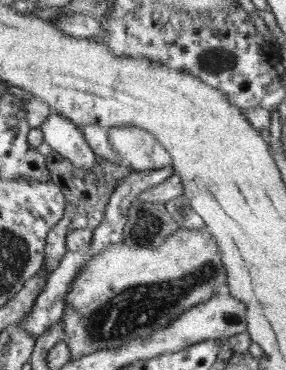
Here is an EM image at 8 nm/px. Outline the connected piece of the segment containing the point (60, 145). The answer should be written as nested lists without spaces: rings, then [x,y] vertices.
[[[49,113],[40,124],[42,139],[57,151],[68,164],[77,168],[91,168],[96,155],[90,149],[76,124],[60,114]]]

